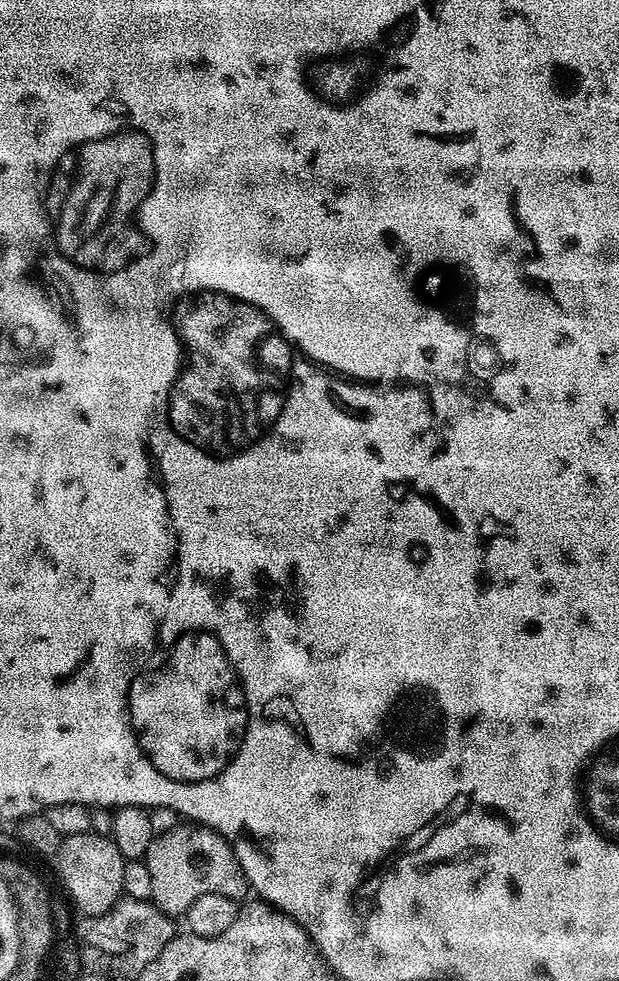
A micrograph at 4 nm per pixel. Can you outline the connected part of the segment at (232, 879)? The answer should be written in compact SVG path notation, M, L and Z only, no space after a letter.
M181 822L174 830L166 830L166 834L153 838L143 862L146 870L150 870L154 889L152 903L173 918L183 917L190 910L190 902L194 902L194 898L202 898L202 894L226 894L226 898L234 898L240 902L245 899L243 896L249 895L250 892L246 874L231 846L213 828L206 828L195 822Z

